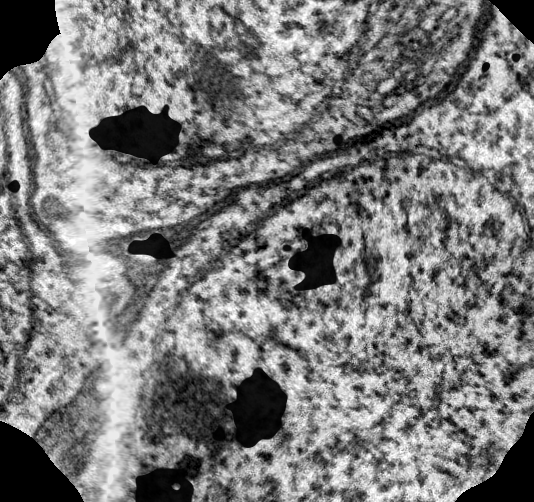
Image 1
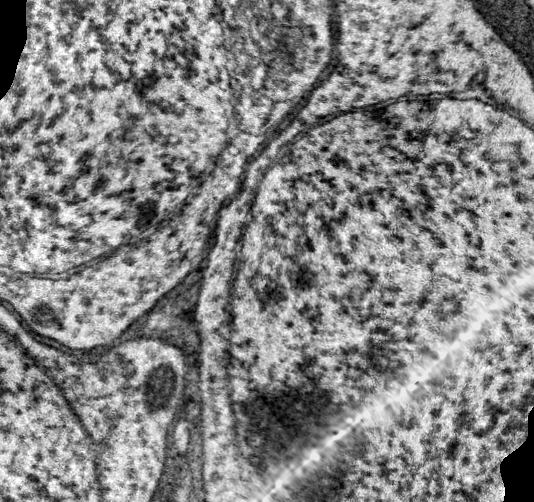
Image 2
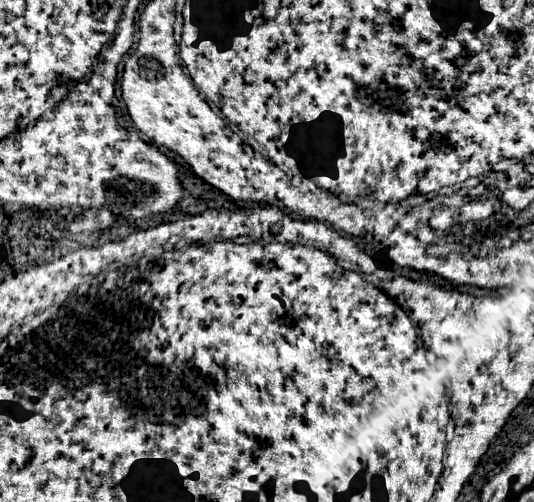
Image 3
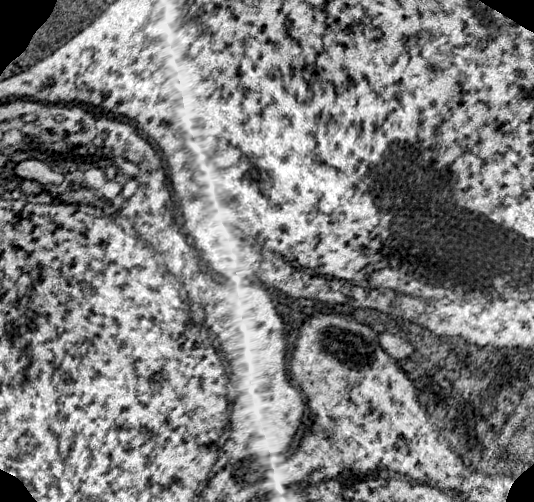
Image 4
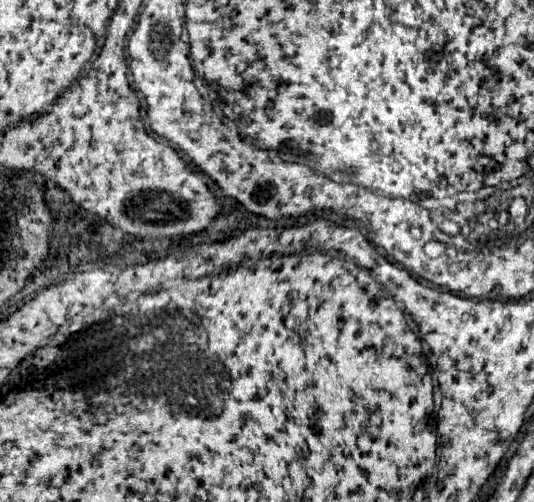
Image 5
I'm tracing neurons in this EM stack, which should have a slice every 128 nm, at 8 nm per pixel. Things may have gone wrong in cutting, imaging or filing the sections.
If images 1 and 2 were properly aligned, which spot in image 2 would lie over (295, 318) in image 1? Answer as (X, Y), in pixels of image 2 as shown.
(309, 303)

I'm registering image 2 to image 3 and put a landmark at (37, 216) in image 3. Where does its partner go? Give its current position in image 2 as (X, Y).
(166, 468)

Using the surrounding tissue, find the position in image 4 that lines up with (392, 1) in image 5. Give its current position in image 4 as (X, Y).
(26, 414)

